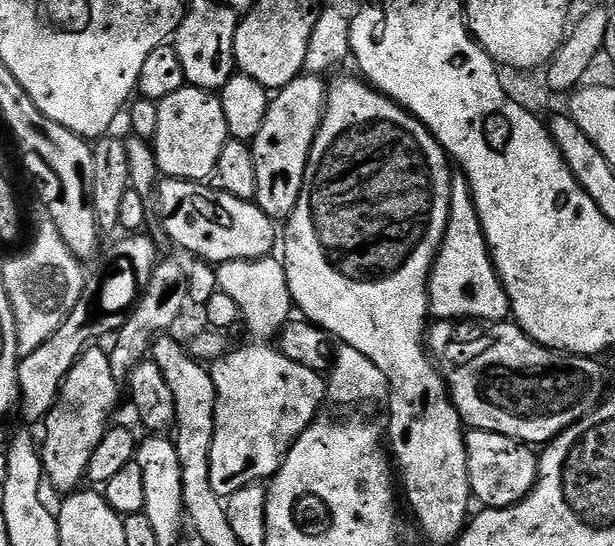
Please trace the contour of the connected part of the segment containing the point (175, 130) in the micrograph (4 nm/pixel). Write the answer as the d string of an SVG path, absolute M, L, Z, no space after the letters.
M184 86L181 90L158 101L158 107L157 130L153 139L153 147L160 173L173 180L210 181L215 175L217 158L221 158L221 150L227 145L229 139L222 99L214 91L206 88Z

